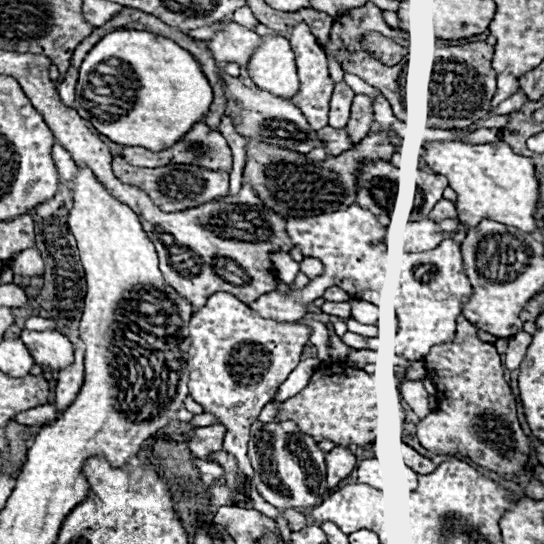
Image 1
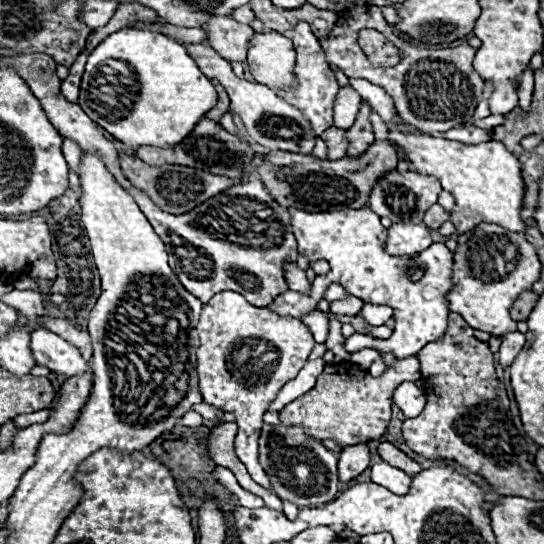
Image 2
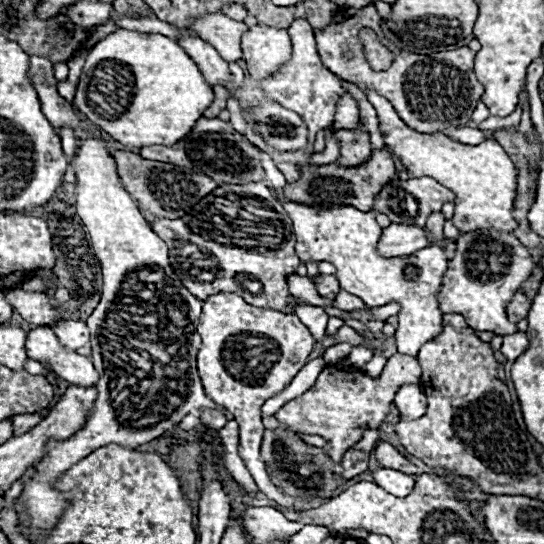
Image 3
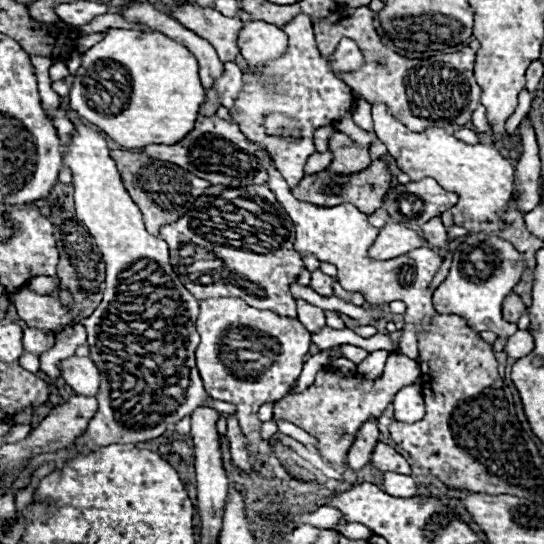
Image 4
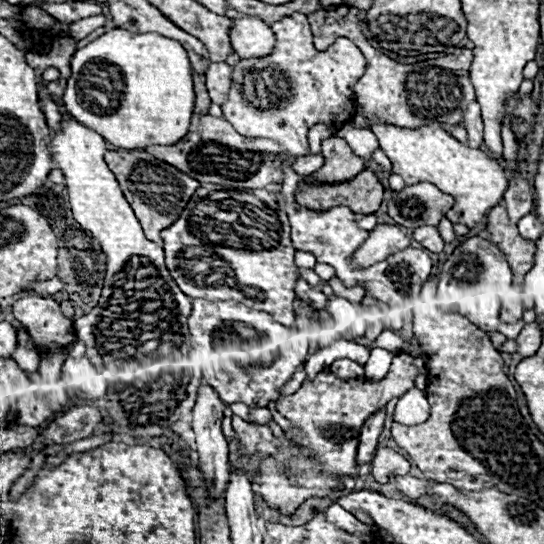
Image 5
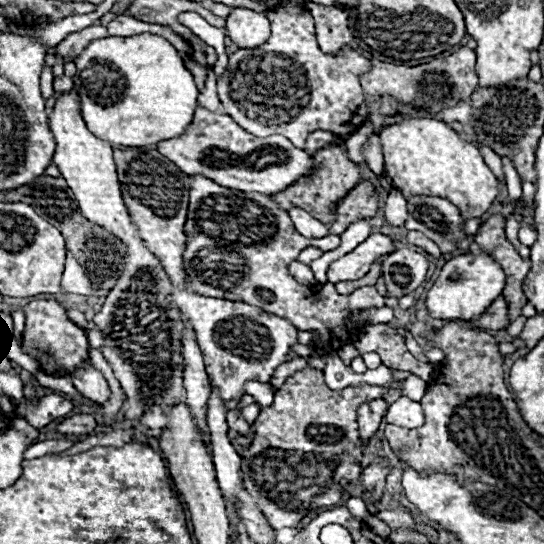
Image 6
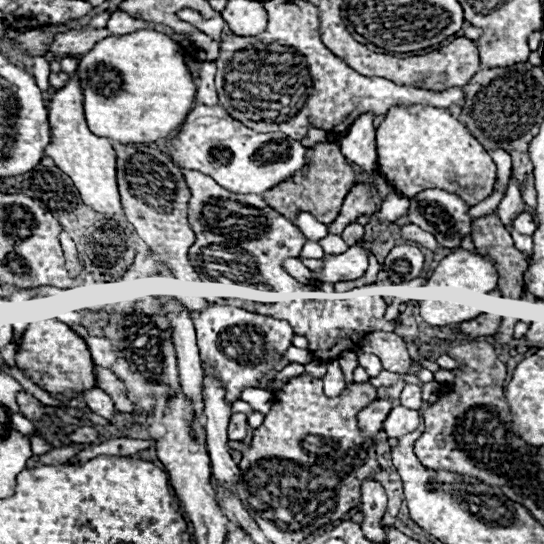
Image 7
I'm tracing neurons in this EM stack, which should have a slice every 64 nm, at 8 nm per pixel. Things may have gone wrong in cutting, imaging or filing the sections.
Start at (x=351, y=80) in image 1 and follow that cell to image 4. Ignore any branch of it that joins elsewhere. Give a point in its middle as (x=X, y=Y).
(x=484, y=179)

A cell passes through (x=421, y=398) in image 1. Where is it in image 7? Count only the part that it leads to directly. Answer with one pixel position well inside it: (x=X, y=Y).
(x=400, y=421)

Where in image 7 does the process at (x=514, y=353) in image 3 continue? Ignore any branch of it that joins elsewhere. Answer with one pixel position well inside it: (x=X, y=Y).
(x=541, y=330)

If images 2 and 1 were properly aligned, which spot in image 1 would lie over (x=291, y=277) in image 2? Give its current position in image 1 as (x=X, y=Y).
(x=284, y=277)

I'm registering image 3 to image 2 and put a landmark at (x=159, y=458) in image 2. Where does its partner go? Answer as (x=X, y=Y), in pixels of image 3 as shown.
(x=159, y=458)

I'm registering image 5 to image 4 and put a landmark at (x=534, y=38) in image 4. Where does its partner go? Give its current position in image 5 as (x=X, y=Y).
(x=530, y=39)

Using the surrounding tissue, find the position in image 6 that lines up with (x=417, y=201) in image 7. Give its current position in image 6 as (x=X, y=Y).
(x=417, y=210)

